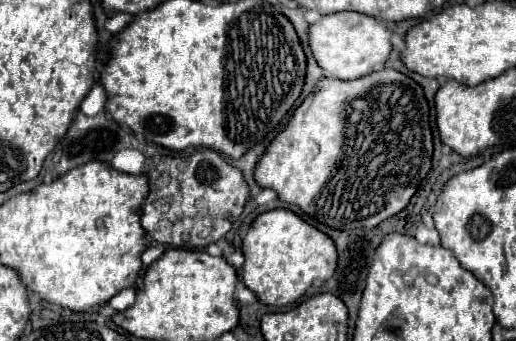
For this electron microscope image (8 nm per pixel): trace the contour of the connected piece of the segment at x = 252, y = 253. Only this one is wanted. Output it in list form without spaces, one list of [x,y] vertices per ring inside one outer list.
[[[277,208],[255,218],[243,236],[243,282],[257,298],[269,306],[291,306],[311,288],[315,280],[327,282],[337,270],[337,246],[319,228],[311,226],[295,212]]]

